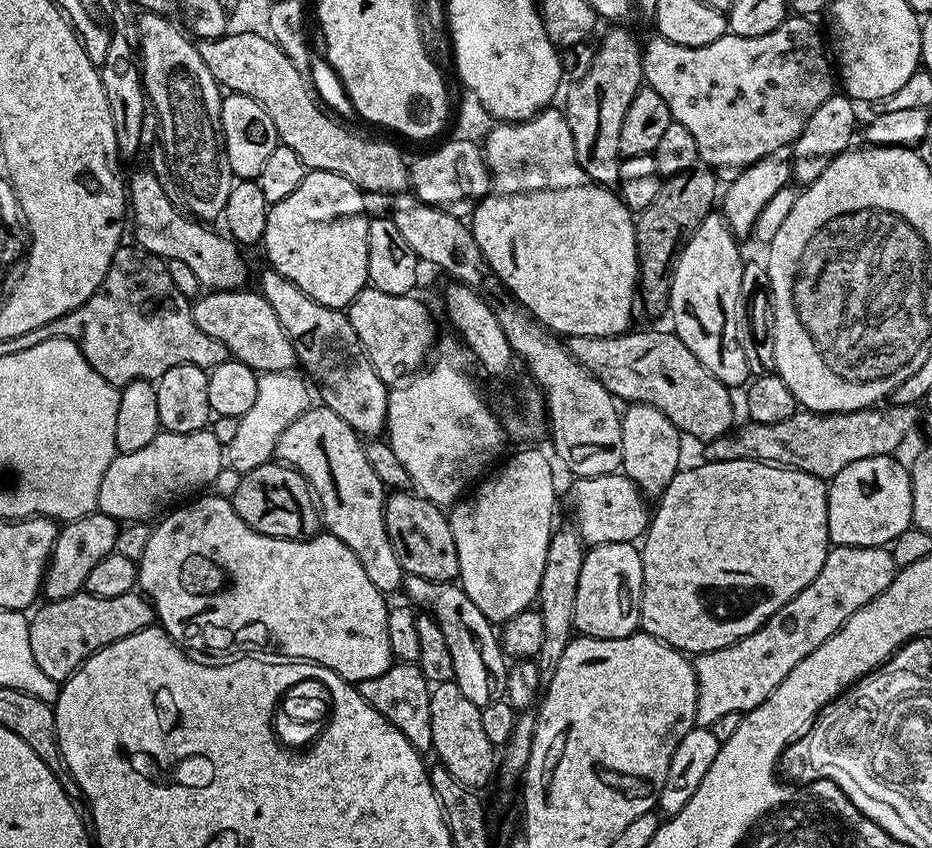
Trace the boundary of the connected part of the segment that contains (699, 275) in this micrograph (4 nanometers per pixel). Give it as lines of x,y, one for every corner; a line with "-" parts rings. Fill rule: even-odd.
716,210
709,212
676,257
668,299
671,331
690,348
714,378
731,390
736,390
739,384
747,385
750,380
736,321
738,286
742,282
746,260
740,257
740,248
736,244
739,244
737,237
728,229
723,215

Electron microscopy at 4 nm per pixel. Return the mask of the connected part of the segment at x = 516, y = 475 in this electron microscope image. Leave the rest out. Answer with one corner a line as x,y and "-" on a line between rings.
540,446
521,447
524,448
521,452
514,453
495,471
485,475
471,495
457,500
447,513
454,546
458,546
458,583
470,602
474,602
474,606
478,606
478,610
493,622
503,622
514,618
514,614
529,611
540,594
542,566
546,566
546,550
554,531
552,515
556,512
556,476
552,473
553,461
549,453
536,447

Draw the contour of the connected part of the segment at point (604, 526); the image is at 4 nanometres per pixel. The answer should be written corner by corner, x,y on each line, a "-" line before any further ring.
611,472
605,476
576,478
571,482
573,484
568,492
568,500
572,503
572,516
576,519
574,527
585,545
610,542
631,544
639,541
647,532
650,523
650,504
629,476

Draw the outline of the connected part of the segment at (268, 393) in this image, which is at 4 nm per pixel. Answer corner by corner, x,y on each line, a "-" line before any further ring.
263,372
259,375
254,404
240,417
237,436
226,448
227,463
238,470
237,473
243,474
269,463
275,455
282,432
312,406
312,392
307,381
296,375
294,372

